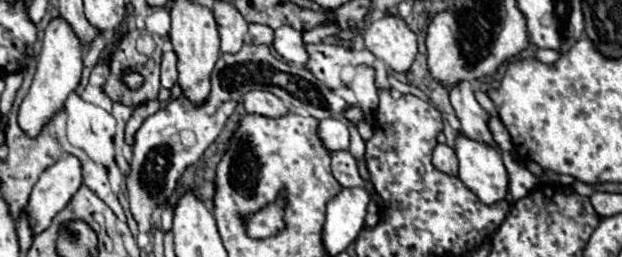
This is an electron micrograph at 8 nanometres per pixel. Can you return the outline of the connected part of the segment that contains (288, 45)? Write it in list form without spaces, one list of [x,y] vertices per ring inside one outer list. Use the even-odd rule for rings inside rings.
[[[284,24],[274,30],[274,48],[288,62],[296,62],[296,64],[304,66],[308,60],[308,52],[304,48],[302,34],[298,30],[294,30],[292,26]]]

